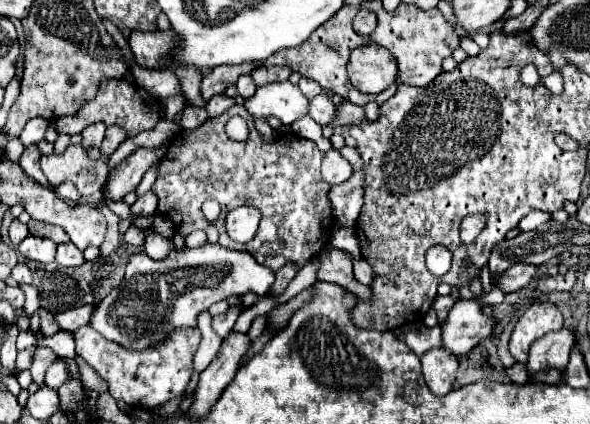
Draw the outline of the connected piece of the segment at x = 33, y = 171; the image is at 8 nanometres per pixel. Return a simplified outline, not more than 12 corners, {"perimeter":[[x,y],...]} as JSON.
{"perimeter":[[35,145],[23,151],[19,167],[27,177],[47,185]]}

